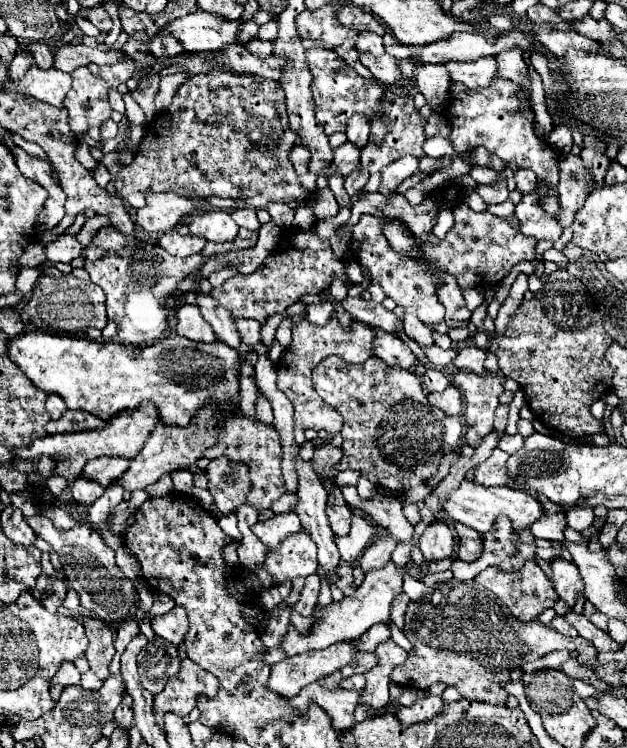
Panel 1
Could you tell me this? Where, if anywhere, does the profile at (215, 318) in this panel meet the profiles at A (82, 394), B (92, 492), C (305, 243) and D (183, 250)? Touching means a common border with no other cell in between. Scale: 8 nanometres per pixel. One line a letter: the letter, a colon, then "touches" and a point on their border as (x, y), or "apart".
A: touches (227, 344)
B: apart
C: touches (222, 305)
D: apart

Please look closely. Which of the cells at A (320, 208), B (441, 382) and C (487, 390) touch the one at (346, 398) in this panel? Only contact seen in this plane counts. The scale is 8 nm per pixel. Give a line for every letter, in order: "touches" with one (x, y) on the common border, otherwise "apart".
A: apart
B: touches (423, 385)
C: touches (464, 429)

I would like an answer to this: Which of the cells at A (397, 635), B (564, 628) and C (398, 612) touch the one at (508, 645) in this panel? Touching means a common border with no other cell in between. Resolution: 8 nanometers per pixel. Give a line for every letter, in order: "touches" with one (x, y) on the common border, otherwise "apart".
A: touches (409, 641)
B: touches (561, 633)
C: touches (404, 615)

